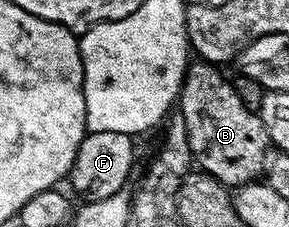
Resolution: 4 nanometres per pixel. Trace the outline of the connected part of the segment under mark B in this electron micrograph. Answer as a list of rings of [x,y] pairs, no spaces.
[[[193,62],[186,67],[185,81],[181,83],[179,97],[179,109],[181,108],[181,120],[189,151],[192,159],[199,163],[200,171],[214,176],[219,183],[226,186],[240,186],[254,183],[264,173],[265,153],[270,151],[269,135],[265,133],[265,127],[260,115],[254,109],[248,108],[233,89],[232,79],[221,77],[222,69],[213,63]]]

